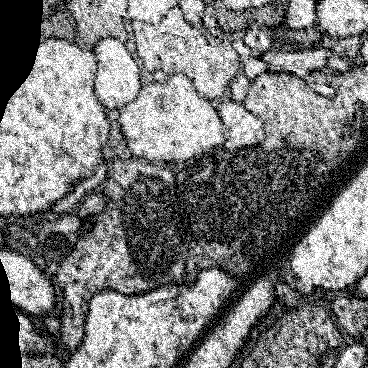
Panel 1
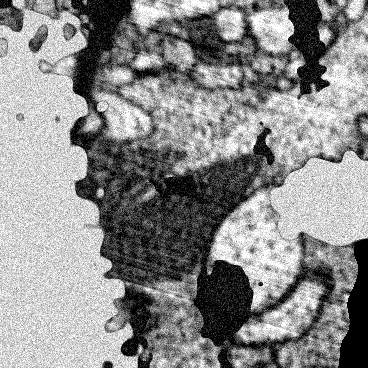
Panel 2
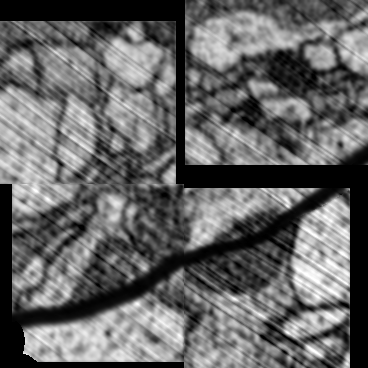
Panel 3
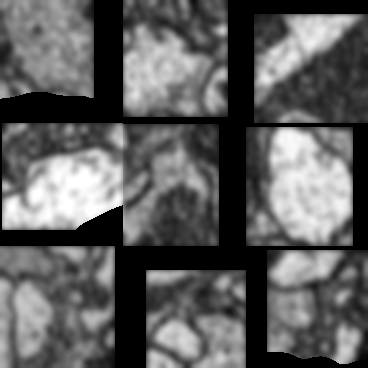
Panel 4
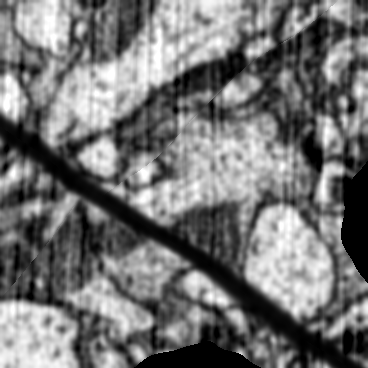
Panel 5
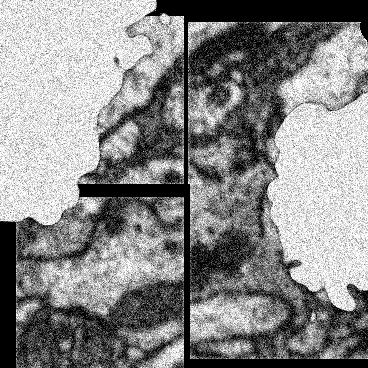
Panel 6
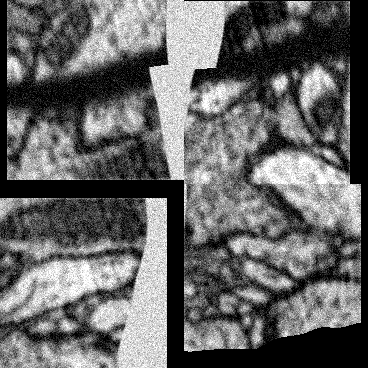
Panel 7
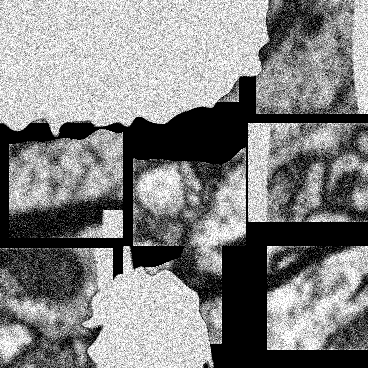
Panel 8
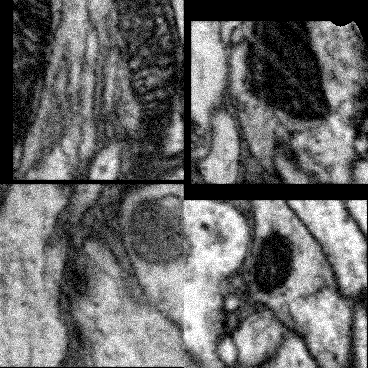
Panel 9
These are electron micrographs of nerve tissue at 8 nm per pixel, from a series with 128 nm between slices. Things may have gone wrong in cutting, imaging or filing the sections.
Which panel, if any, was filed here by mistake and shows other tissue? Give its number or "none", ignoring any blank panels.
9

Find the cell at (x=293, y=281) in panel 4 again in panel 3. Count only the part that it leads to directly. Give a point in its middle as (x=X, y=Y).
(x=301, y=324)

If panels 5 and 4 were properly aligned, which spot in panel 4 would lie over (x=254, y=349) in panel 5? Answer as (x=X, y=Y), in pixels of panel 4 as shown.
(x=304, y=332)

